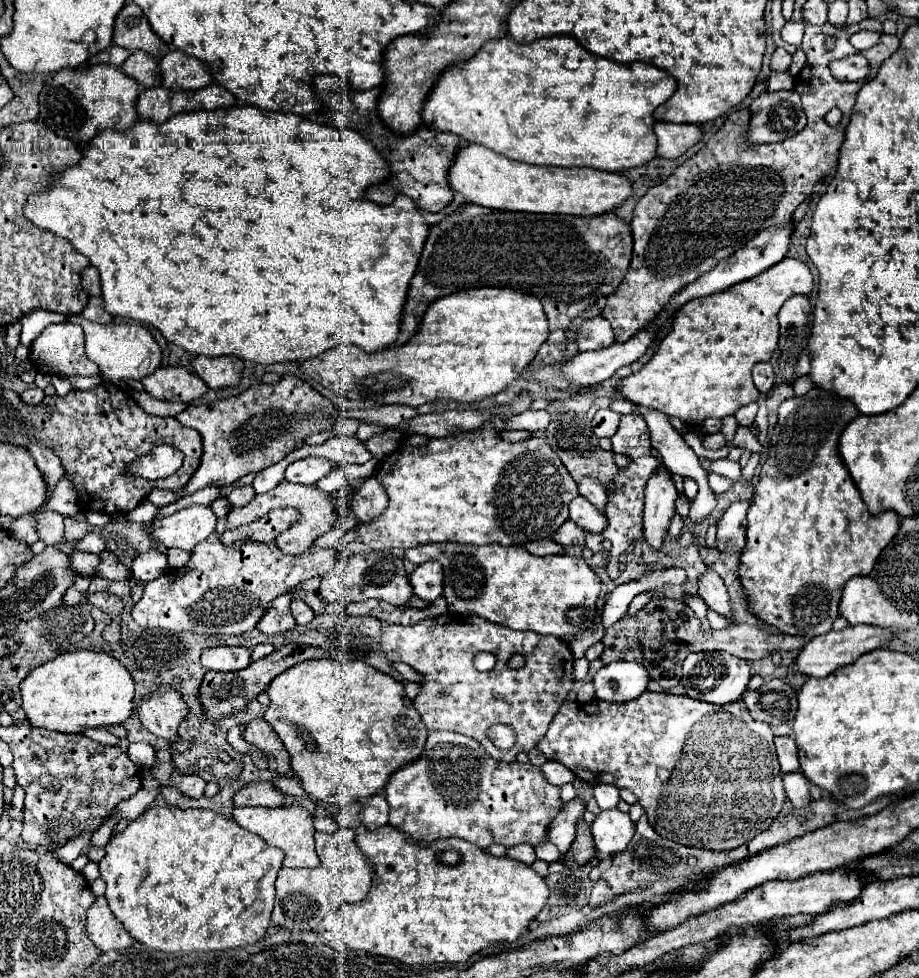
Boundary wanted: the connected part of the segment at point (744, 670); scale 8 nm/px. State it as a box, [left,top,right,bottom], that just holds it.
[680,652,752,704]

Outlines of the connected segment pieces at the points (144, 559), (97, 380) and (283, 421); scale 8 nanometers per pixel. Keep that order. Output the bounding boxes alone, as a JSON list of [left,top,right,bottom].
[[132,550,168,582],[69,376,104,390],[148,376,340,508]]

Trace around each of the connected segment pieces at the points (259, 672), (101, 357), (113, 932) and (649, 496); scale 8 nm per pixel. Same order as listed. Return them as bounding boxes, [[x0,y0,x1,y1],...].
[[200,644,328,718],[68,314,162,380],[86,896,134,952],[644,464,678,548]]

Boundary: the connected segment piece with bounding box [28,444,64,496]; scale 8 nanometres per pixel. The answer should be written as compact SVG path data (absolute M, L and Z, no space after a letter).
M28 444L28 450L32 454L32 458L36 460L36 466L38 470L42 472L44 476L44 482L48 486L48 496L54 492L56 484L64 478L64 468L62 468L62 462L58 460L58 456L52 456L46 446L42 444Z

